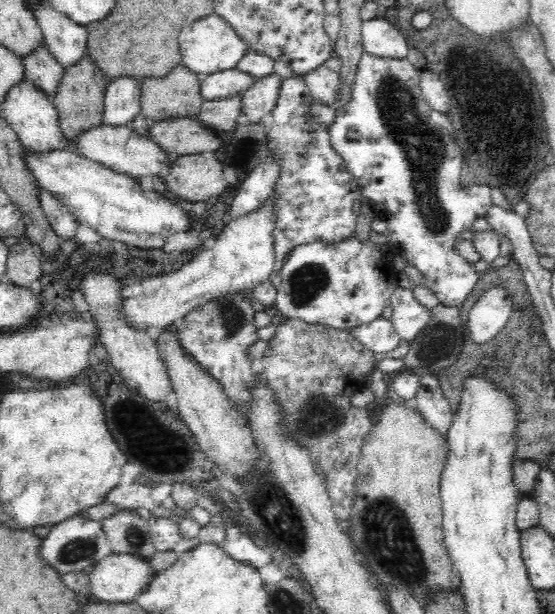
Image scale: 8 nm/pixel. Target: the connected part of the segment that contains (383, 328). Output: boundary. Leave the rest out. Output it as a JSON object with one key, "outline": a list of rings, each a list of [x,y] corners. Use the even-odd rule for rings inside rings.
{"outline":[[[382,317],[351,330],[351,333],[373,353],[389,353],[397,349],[400,343],[400,337],[394,331],[392,323]]]}

